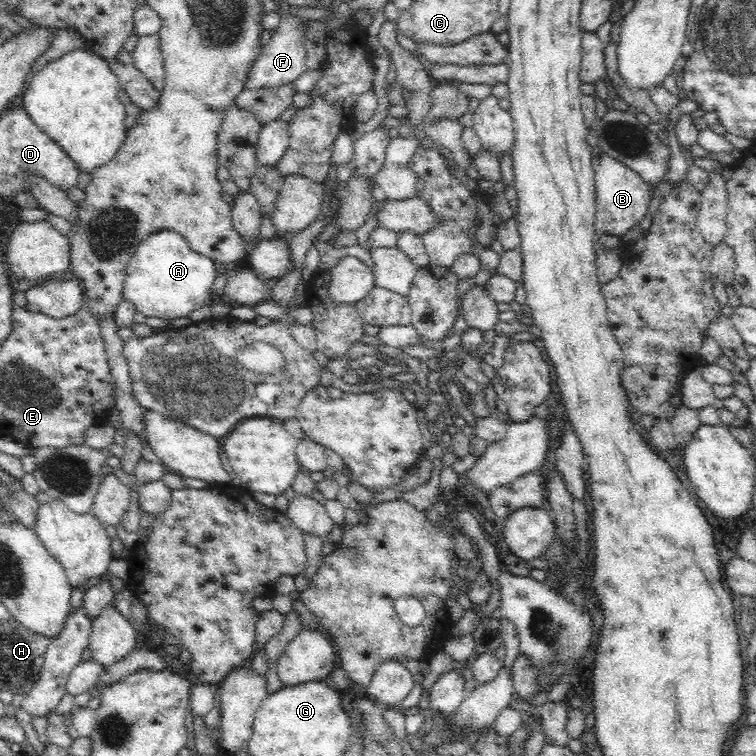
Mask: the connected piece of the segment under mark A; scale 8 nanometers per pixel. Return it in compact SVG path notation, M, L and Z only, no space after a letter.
M172 229L159 230L145 238L128 259L126 279L123 284L123 299L132 302L136 311L148 318L168 320L184 318L210 303L210 288L218 276L214 260L190 249L185 238Z

